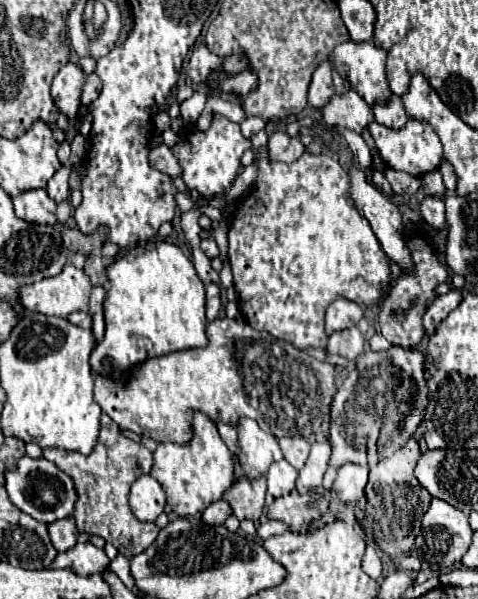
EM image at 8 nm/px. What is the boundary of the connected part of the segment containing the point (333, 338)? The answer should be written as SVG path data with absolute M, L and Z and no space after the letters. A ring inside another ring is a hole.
M358 327L336 331L328 339L328 353L338 353L342 357L348 357L350 361L354 361L362 351L364 351L364 335L358 331Z

